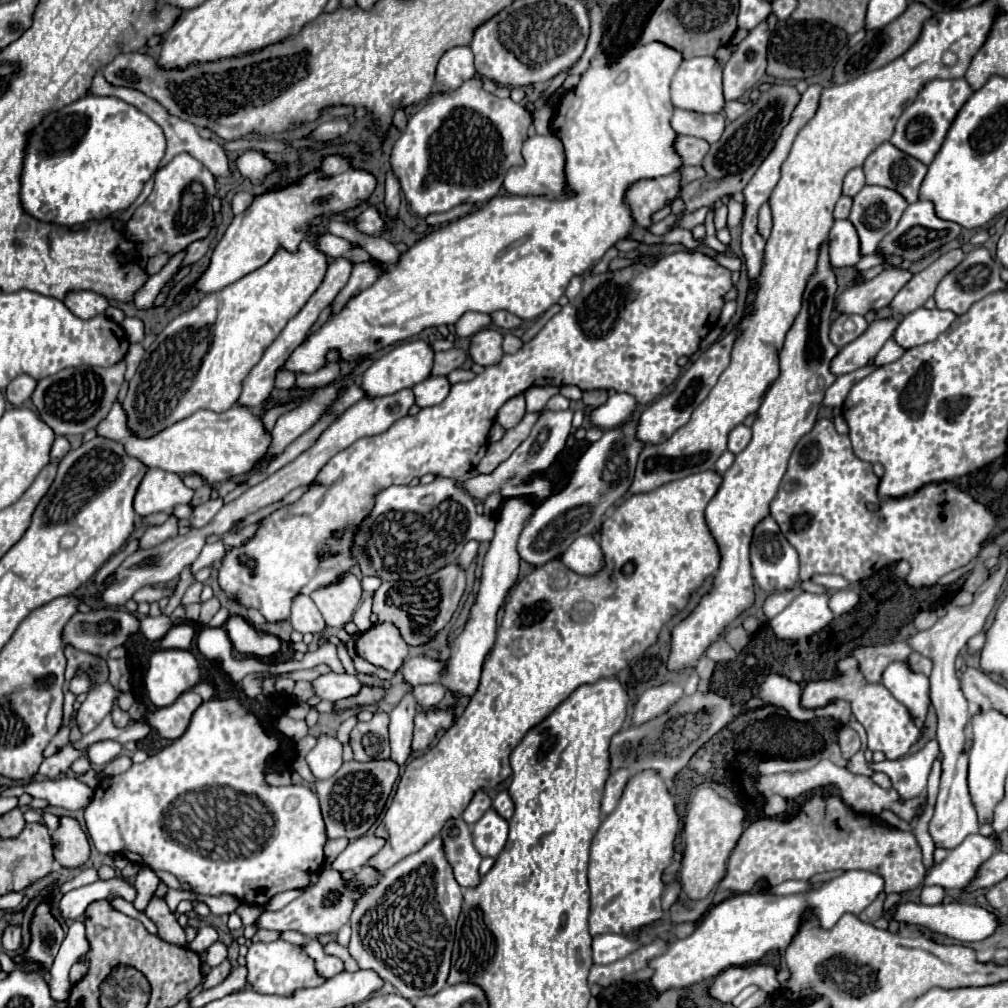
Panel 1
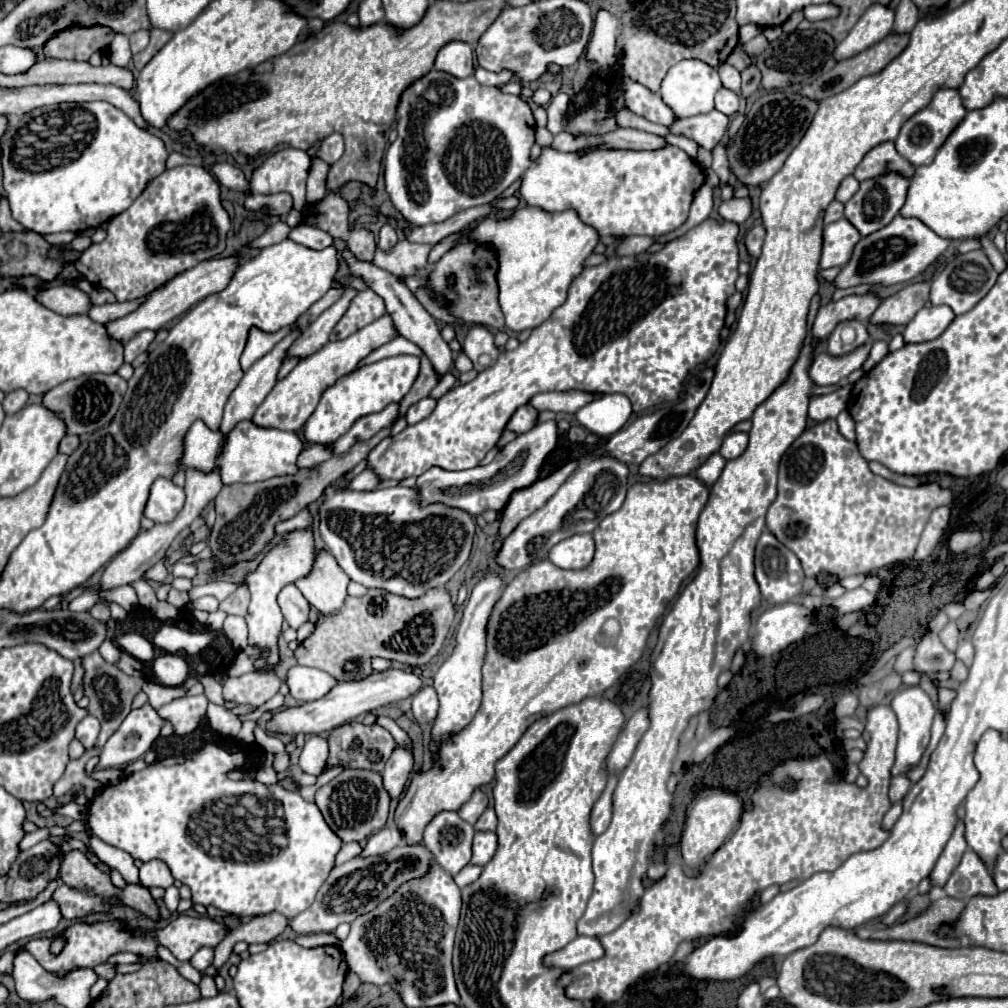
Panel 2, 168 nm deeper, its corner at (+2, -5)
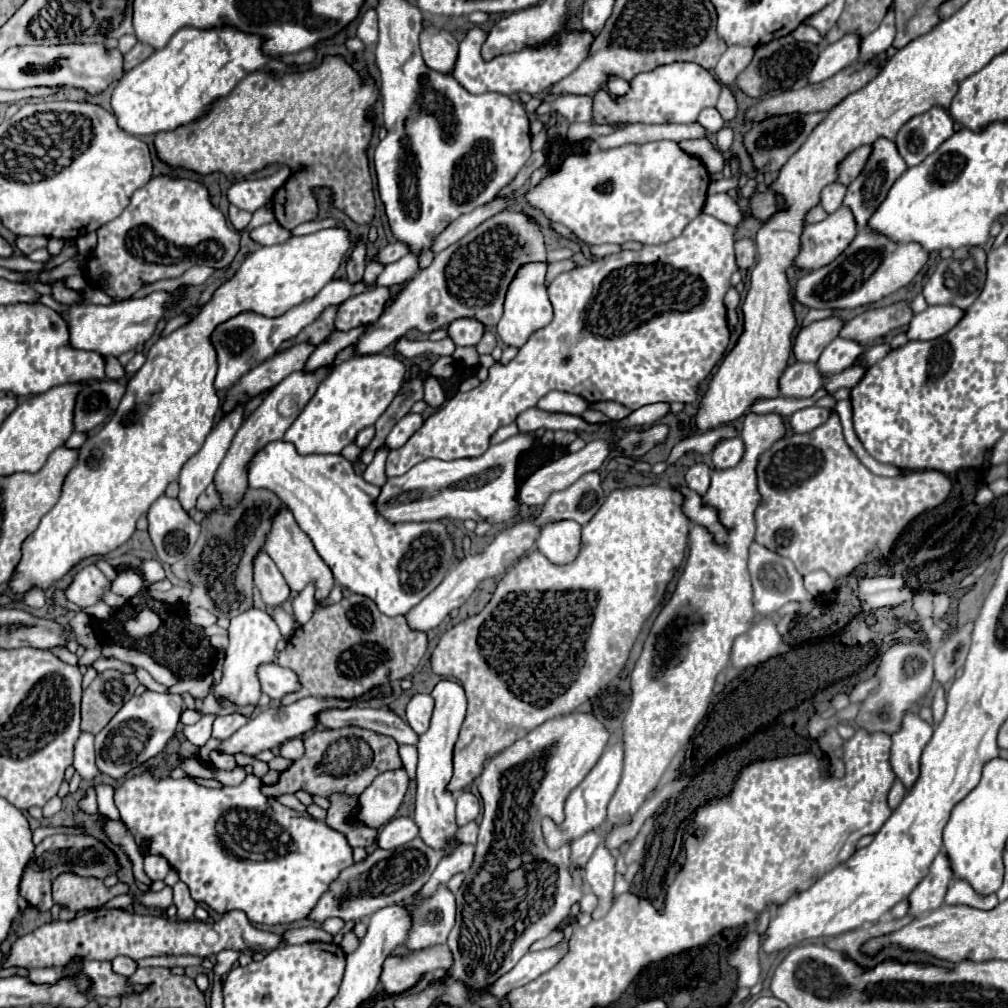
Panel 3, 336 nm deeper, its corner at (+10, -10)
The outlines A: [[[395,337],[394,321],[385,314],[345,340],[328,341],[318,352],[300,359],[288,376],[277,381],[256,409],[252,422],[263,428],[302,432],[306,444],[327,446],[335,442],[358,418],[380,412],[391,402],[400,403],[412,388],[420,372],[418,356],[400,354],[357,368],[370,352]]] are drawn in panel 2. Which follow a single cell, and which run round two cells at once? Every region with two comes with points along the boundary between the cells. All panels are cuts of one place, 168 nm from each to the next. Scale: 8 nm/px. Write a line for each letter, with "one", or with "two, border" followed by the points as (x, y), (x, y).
A: two, border (357, 368), (342, 375), (323, 392), (317, 406), (303, 424), (302, 431)

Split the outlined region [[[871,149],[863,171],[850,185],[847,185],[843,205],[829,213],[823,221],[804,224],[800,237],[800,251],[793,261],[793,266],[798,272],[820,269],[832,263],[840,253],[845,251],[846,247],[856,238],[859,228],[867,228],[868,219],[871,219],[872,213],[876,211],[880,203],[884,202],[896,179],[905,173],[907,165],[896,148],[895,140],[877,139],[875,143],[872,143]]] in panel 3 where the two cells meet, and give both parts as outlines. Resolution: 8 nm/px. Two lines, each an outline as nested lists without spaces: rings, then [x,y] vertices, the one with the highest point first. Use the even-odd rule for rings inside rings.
[[[877,139],[875,143],[872,143],[871,149],[863,171],[850,185],[847,185],[843,200],[843,204],[852,210],[857,228],[867,228],[868,219],[871,219],[872,213],[876,211],[880,203],[884,202],[890,187],[896,182],[896,179],[899,179],[900,175],[905,173],[907,168],[906,162],[896,148],[895,140]]]
[[[844,204],[823,221],[804,224],[800,251],[794,258],[793,266],[803,273],[832,263],[852,243],[858,231],[852,210]]]

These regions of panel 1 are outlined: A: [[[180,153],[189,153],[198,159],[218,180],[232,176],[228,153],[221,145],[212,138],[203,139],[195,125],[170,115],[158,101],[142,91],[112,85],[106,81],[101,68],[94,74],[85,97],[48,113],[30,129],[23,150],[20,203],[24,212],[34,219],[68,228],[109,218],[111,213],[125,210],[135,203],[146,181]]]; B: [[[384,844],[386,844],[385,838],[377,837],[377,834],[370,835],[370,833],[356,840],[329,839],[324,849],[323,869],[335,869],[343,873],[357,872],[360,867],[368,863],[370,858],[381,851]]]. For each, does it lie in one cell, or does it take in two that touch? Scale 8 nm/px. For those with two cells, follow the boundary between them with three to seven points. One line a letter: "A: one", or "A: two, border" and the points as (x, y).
A: two, border (88, 94), (116, 96), (141, 110), (162, 129), (166, 148), (157, 168)
B: two, border (350, 840), (333, 861), (325, 862)

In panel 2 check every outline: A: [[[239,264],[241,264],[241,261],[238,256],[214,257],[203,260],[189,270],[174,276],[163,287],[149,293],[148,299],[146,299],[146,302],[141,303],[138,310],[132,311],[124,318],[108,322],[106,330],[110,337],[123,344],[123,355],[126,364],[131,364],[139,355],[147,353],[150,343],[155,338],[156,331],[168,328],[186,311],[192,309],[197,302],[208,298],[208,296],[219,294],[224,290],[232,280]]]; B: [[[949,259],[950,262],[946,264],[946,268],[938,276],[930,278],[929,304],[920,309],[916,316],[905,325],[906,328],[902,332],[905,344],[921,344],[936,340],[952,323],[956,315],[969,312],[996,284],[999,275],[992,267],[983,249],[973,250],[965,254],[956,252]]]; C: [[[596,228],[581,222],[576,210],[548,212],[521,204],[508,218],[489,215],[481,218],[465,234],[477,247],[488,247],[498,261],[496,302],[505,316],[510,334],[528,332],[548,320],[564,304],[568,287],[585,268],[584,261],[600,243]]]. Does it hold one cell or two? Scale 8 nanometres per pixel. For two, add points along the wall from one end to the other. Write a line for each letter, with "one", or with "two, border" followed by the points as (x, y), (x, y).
A: two, border (155, 331), (147, 328), (138, 331), (123, 345)
B: two, border (929, 304), (944, 304), (956, 314)
C: one

